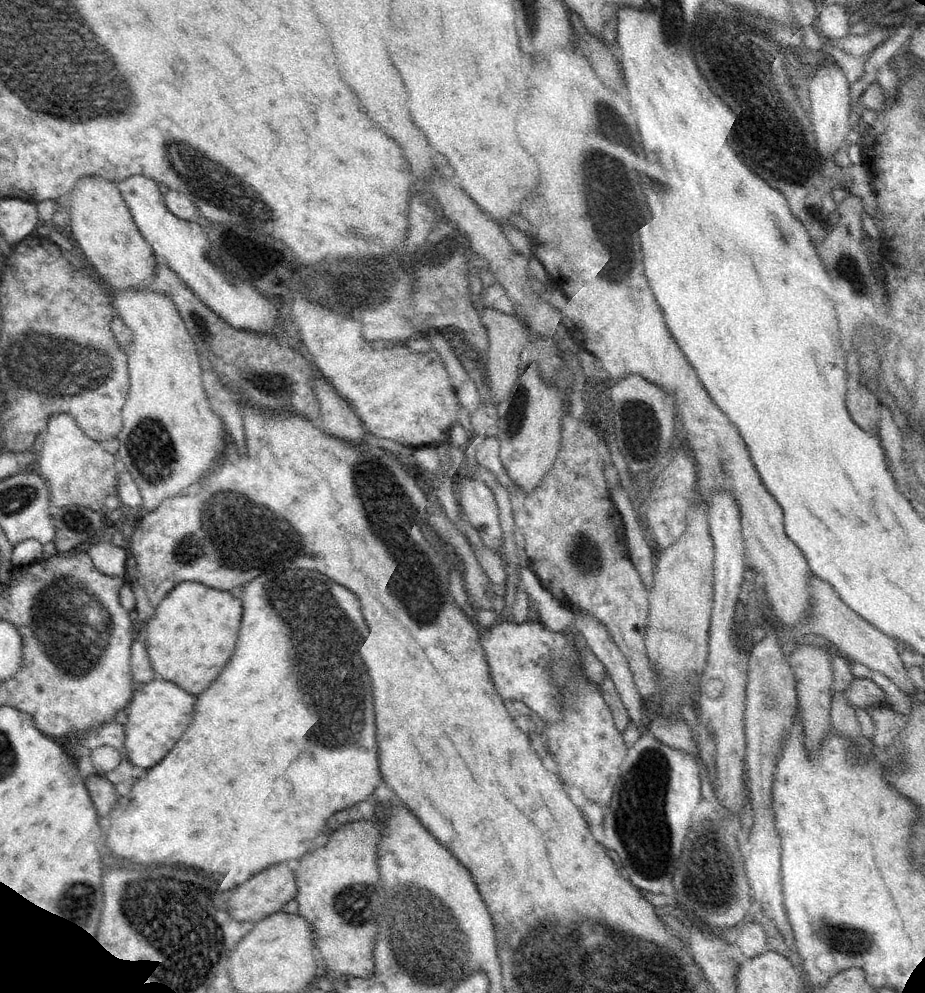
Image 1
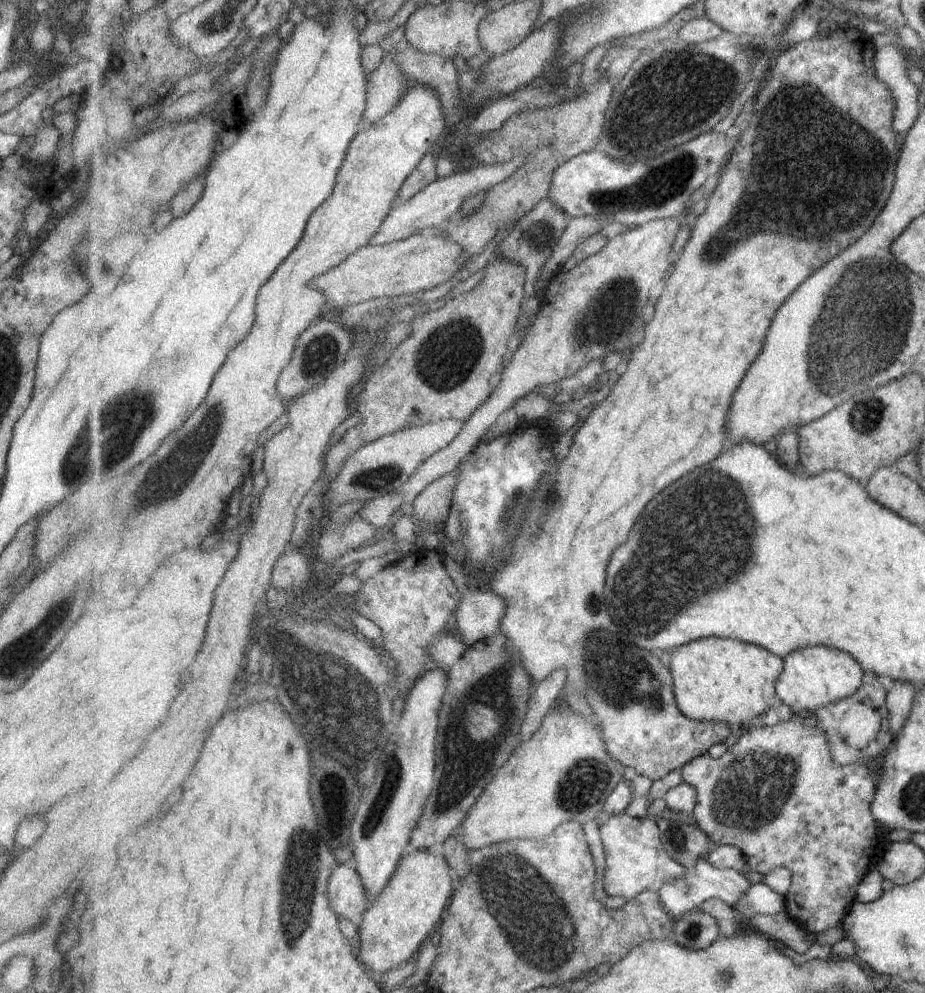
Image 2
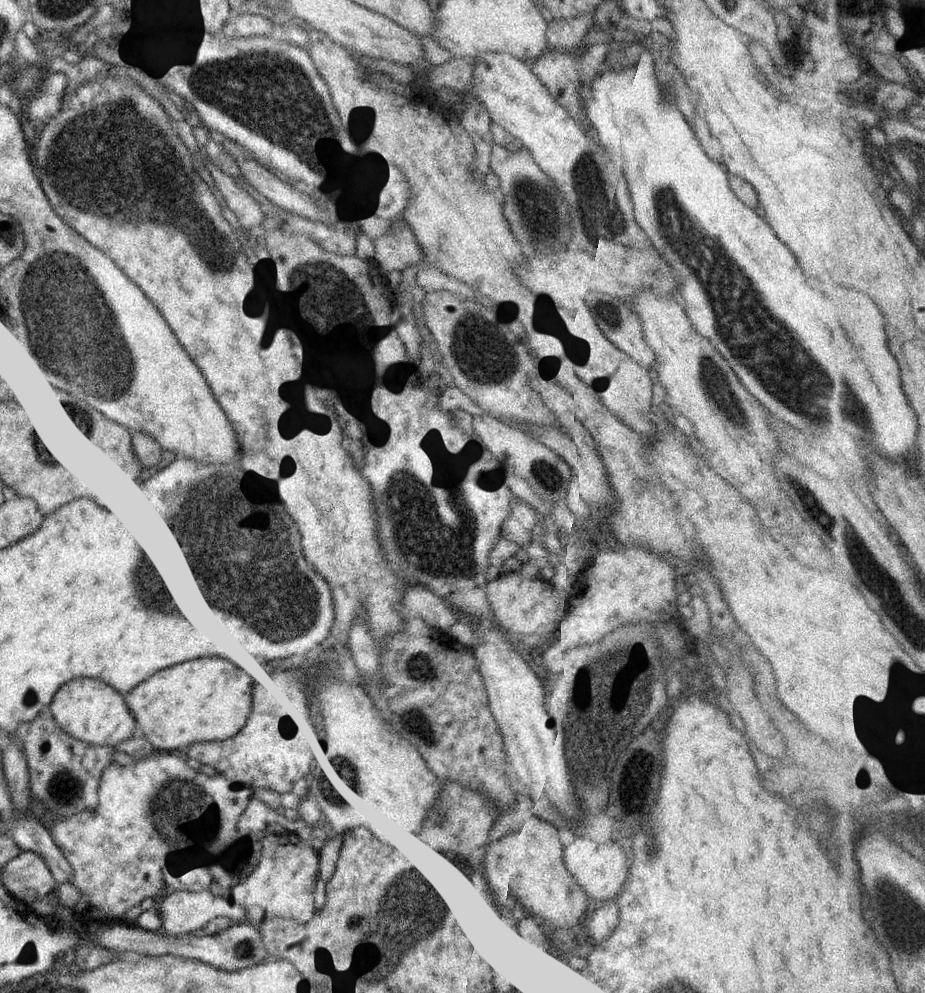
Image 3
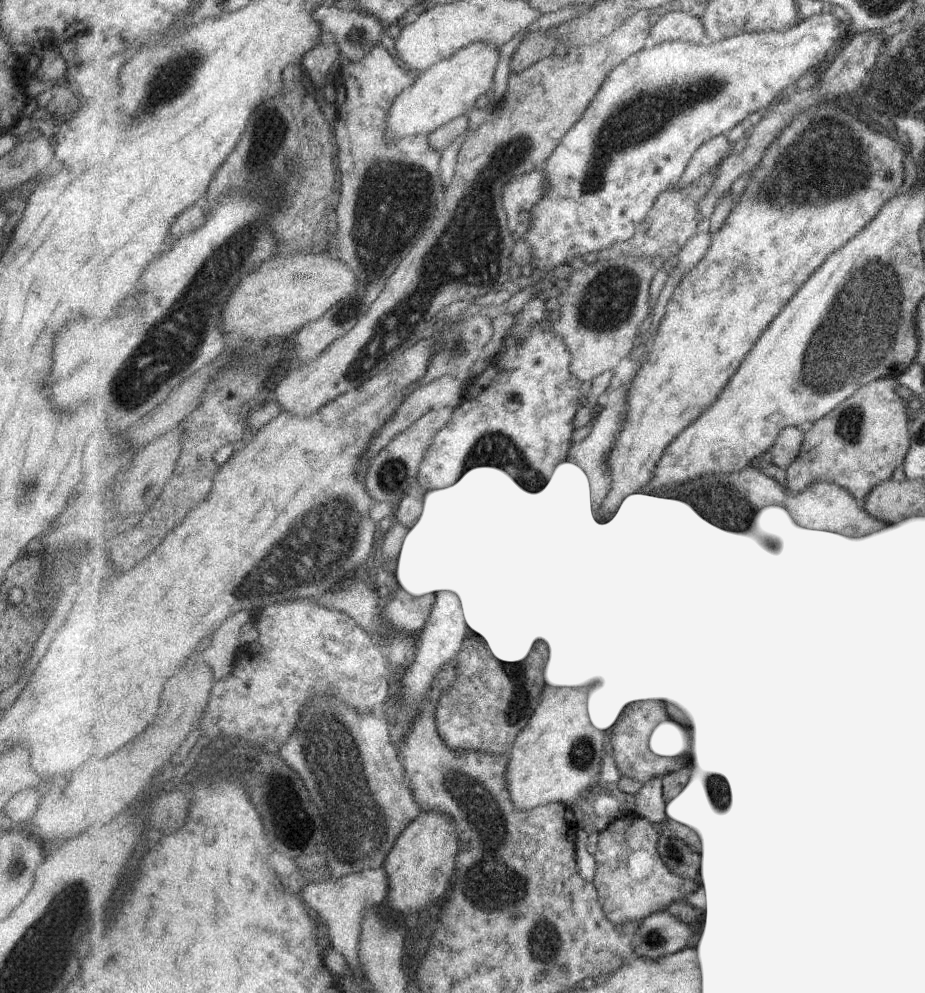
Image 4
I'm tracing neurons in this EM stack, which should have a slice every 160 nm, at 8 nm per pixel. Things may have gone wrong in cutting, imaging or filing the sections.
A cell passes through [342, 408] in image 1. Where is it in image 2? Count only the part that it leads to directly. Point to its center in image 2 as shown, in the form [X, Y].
[479, 613]

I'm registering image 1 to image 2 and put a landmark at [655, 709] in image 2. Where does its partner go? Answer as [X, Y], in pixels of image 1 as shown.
[190, 560]

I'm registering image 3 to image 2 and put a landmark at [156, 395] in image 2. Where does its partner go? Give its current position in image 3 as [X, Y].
[777, 378]

